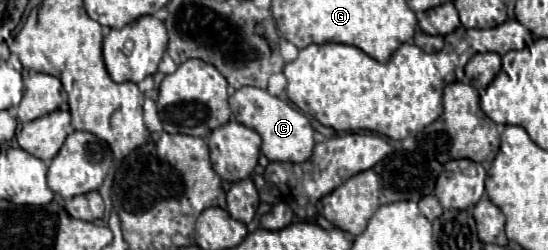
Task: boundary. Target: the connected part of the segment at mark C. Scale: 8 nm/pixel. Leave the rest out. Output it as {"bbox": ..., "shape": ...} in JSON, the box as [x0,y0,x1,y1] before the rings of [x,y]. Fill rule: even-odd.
{"bbox":[230,86,314,162],"shape":[[[244,86],[240,90],[236,90],[230,96],[230,110],[234,114],[234,118],[256,130],[262,136],[262,154],[268,160],[278,160],[278,162],[306,162],[312,156],[314,150],[314,128],[310,124],[310,120],[296,110],[294,106],[290,106],[288,102],[270,96],[266,90],[256,88],[256,86]]]}

